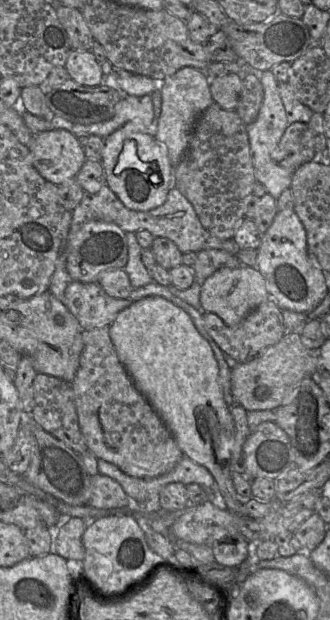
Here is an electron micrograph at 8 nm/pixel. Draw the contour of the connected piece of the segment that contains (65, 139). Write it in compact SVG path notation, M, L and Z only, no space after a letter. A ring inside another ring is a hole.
M64 129L33 134L28 147L36 170L57 186L75 179L87 159L80 139Z

